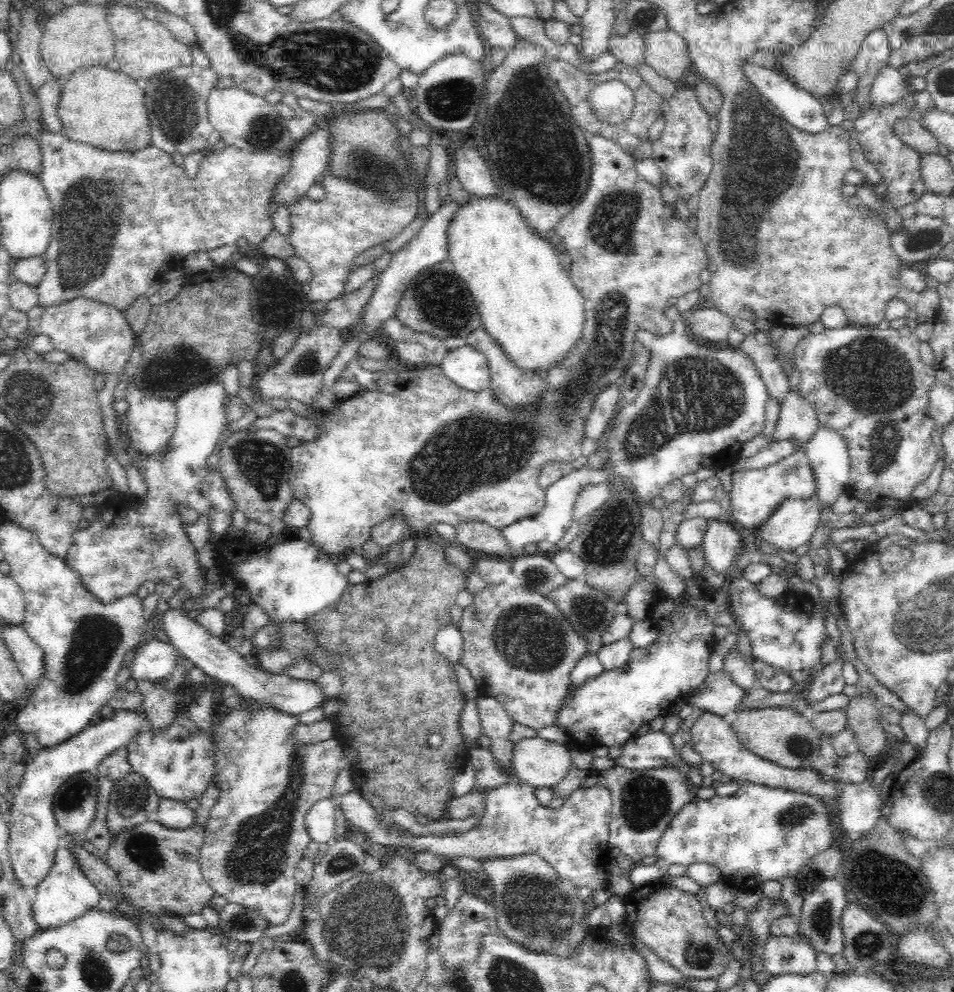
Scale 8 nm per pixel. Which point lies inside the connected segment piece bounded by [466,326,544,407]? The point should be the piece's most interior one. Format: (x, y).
(514, 386)

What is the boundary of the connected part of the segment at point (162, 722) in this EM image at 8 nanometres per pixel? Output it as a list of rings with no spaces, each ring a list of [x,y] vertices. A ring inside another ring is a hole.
[[[152,681],[136,682],[136,690],[144,697],[142,711],[146,713],[147,729],[164,732],[178,716],[178,694],[165,689],[162,683]]]

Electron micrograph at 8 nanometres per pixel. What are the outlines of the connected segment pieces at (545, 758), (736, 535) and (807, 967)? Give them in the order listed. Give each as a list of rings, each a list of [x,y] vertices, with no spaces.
[[[535,737],[516,743],[513,767],[515,779],[535,788],[553,788],[574,767],[572,755],[566,742],[550,742]]]
[[[717,519],[710,520],[702,548],[704,548],[705,564],[718,572],[725,572],[735,563],[736,557],[744,549],[744,543],[742,535],[730,522]]]
[[[800,934],[795,937],[772,936],[762,949],[760,957],[764,960],[764,969],[772,975],[805,975],[817,970],[816,952]]]

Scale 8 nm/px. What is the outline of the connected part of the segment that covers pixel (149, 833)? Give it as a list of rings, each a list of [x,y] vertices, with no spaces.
[[[146,820],[114,834],[106,851],[107,865],[116,872],[121,891],[136,906],[156,913],[163,908],[178,917],[200,914],[216,895],[202,875],[200,853],[204,843],[205,829],[198,823],[178,831],[157,820]]]

